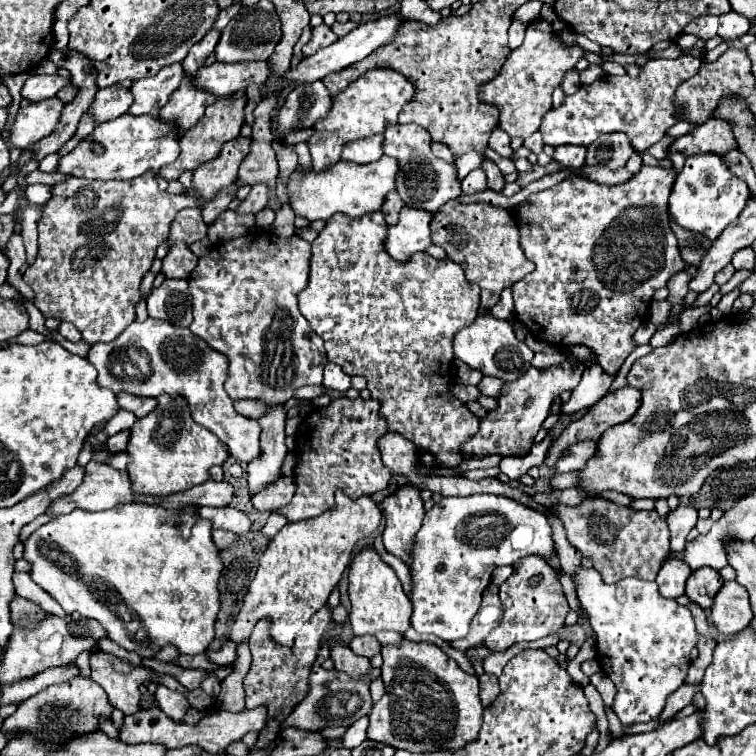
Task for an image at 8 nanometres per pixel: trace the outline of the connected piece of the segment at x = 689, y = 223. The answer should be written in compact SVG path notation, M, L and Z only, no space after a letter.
M698 154L698 156L690 156L684 164L684 170L676 176L676 182L670 194L670 212L682 228L700 232L702 236L716 240L720 232L738 218L748 198L750 198L750 190L746 182L736 178L726 168L726 162L722 160L722 156Z

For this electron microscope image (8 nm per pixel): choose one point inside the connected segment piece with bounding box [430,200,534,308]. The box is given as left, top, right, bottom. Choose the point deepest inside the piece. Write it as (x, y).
(483, 239)

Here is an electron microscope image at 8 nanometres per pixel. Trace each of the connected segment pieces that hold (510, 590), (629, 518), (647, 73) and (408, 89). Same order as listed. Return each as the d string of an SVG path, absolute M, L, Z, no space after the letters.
M538 556L522 558L522 562L514 564L512 576L500 586L500 600L504 608L500 626L492 630L484 640L484 646L490 646L490 650L494 652L504 652L512 644L522 640L532 642L554 634L558 628L564 626L564 618L570 612L556 570L544 558Z
M590 498L580 506L556 506L558 518L564 522L568 542L576 546L584 556L592 558L594 568L602 574L606 584L614 584L622 578L636 576L642 580L654 580L662 560L668 556L668 526L656 510L632 510L618 506L602 498Z
M690 54L676 60L654 58L648 60L644 68L640 68L638 78L632 78L628 74L602 76L594 84L580 86L576 94L566 96L560 108L546 112L546 118L542 118L540 132L544 136L544 144L590 146L600 134L624 132L628 134L634 150L642 154L652 144L662 140L666 130L678 122L682 110L678 110L672 102L674 92L684 80L692 78L698 72L698 68L700 68L700 60Z
M386 68L368 70L350 86L338 94L332 96L334 106L330 108L330 114L322 120L318 120L312 130L314 134L308 138L308 148L312 156L314 170L324 170L326 166L338 162L340 152L346 142L352 142L356 138L364 138L370 134L382 134L388 124L394 124L398 120L398 114L402 106L414 96L414 86L402 78L402 74Z

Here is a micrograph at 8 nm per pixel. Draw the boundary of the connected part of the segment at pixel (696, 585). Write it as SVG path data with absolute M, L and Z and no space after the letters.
M698 568L696 572L692 572L692 576L686 582L686 596L692 602L696 602L700 608L708 610L712 606L714 596L722 588L722 584L724 584L724 580L716 570Z

